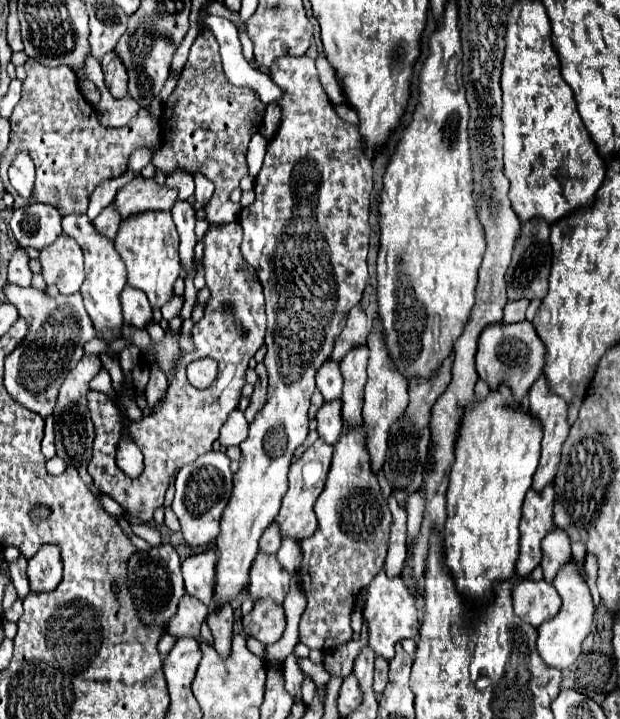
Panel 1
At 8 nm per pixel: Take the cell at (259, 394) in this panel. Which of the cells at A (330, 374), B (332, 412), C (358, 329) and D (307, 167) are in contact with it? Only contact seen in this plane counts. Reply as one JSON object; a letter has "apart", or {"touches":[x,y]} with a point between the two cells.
{"A":"apart","B":"apart","C":"apart","D":{"touches":[266,393]}}

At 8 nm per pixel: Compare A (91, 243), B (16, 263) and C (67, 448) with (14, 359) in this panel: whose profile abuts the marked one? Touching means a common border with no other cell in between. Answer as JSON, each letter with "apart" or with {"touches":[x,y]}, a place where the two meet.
{"A":{"touches":[88,314]},"B":{"touches":[18,285]},"C":{"touches":[62,383]}}

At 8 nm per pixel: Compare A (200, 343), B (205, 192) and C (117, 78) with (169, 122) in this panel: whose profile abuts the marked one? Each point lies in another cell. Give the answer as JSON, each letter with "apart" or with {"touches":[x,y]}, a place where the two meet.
{"A":{"touches":[229,222]},"B":{"touches":[211,181]},"C":"apart"}

